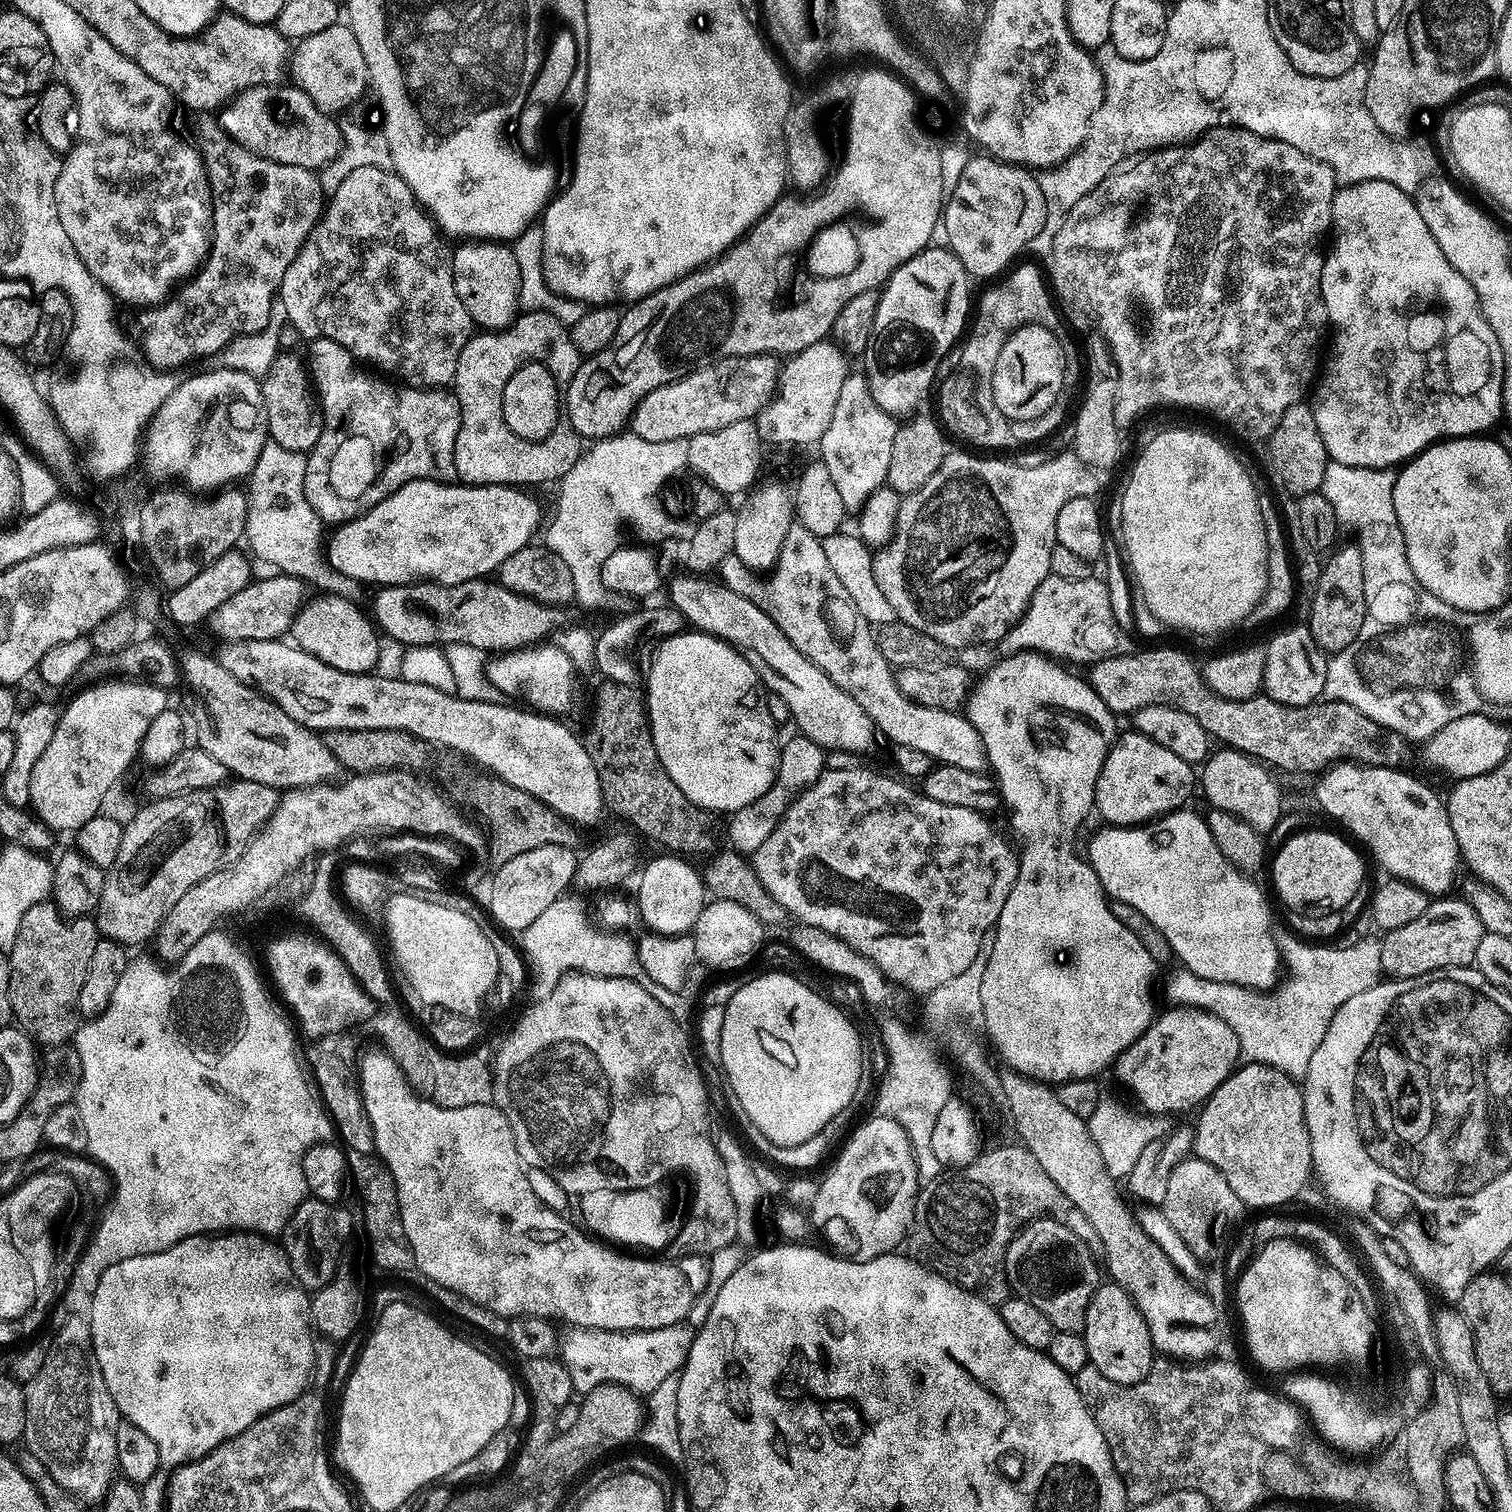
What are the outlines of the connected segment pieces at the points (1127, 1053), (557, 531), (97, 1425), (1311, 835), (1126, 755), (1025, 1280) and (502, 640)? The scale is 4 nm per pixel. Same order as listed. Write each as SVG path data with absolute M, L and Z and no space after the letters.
M1172 1006L1169 1007L1169 1009L1169 1012L1161 1011L1159 1015L1153 1019L1152 1025L1117 1058L1114 1065L1114 1073L1116 1072L1117 1078L1140 1099L1144 1107L1149 1108L1146 1110L1152 1114L1155 1114L1154 1112L1188 1112L1192 1107L1195 1109L1197 1106L1203 1105L1208 1096L1214 1094L1214 1090L1218 1090L1218 1086L1222 1086L1224 1079L1232 1075L1234 1069L1237 1067L1238 1061L1241 1059L1240 1047L1238 1046L1238 1034L1234 1034L1234 1030L1226 1022L1222 1022L1222 1018L1210 1014L1204 1008Z
M617 434L607 436L602 446L593 448L596 448L592 452L596 460L581 458L559 481L556 517L549 522L543 543L566 562L574 578L574 594L584 592L584 596L596 596L596 600L600 600L600 584L604 581L600 560L606 562L604 556L610 558L608 552L614 554L614 550L622 546L620 528L622 532L628 524L636 524L644 536L656 536L656 528L652 528L652 524L656 524L656 508L666 508L660 491L675 472L685 471L688 442L642 444L634 435Z
M82 1315L72 1316L60 1328L52 1348L47 1349L42 1370L34 1378L23 1385L24 1431L23 1447L46 1468L50 1478L85 1505L99 1505L108 1492L112 1481L117 1479L118 1465L114 1450L113 1427L120 1423L122 1417L114 1398L110 1398L110 1390L106 1390L106 1378L102 1378L102 1370L98 1366L96 1356L92 1353L92 1330L87 1319Z
M1300 830L1296 832L1295 835L1287 838L1283 844L1280 845L1279 848L1275 849L1274 857L1270 860L1270 868L1272 864L1272 884L1276 887L1276 892L1280 895L1280 900L1285 904L1285 909L1294 911L1294 912L1310 912L1313 914L1319 914L1321 912L1338 912L1343 913L1345 911L1344 907L1347 906L1348 903L1351 902L1352 899L1355 898L1356 895L1360 892L1360 887L1364 884L1364 860L1365 857L1362 855L1361 849L1357 847L1355 843L1351 839L1343 840L1342 837L1339 836L1341 833L1339 831L1336 832L1306 832L1307 830Z
M1140 732L1117 735L1098 774L1095 811L1112 826L1139 826L1183 809L1197 787L1193 765Z
M1051 1218L1025 1224L1010 1242L1004 1259L1009 1289L1023 1300L1034 1302L1057 1332L1083 1333L1086 1310L1102 1283L1097 1261L1082 1238L1062 1222Z
M492 578L467 580L461 584L434 584L417 582L415 584L390 584L379 589L376 596L375 623L385 637L397 640L401 646L437 645L466 643L476 646L485 654L504 654L535 645L554 628L561 629L569 623L563 607L552 608L549 604L539 604L525 596L514 594L510 589Z

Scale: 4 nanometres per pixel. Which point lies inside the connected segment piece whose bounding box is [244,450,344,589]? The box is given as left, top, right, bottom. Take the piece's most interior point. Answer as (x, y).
(282, 529)

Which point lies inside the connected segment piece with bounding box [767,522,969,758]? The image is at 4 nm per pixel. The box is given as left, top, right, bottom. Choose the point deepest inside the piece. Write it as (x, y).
(815, 610)

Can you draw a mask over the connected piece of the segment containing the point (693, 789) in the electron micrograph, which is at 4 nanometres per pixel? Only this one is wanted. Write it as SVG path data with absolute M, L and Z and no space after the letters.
M679 632L659 641L656 650L656 657L648 668L646 703L654 746L666 774L674 778L678 790L701 810L731 814L742 806L750 806L775 784L778 771L778 724L767 710L766 688L760 685L762 676L746 662L741 652L706 632Z

